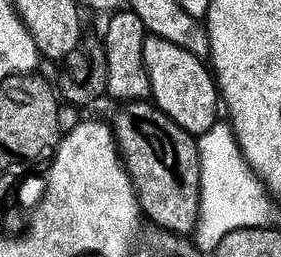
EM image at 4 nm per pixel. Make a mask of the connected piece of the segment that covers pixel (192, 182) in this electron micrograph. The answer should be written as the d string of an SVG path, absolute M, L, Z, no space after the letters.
M150 101L121 104L110 126L116 135L141 212L159 230L191 236L200 219L201 159L199 142Z

